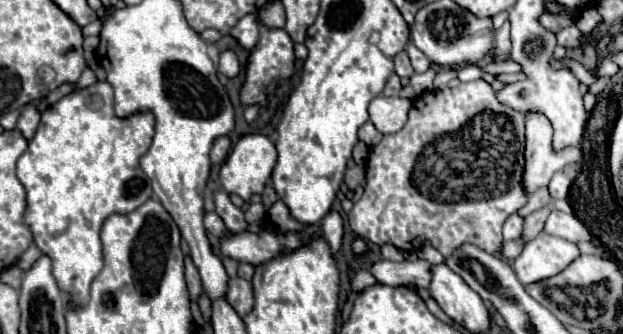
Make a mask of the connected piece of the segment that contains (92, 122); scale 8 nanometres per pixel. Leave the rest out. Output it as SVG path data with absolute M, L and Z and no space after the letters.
M97 81L89 87L83 87L83 89L77 89L65 97L61 97L57 103L49 105L43 113L41 113L41 123L33 135L33 139L29 141L29 147L27 151L19 157L17 161L17 177L19 181L23 183L23 187L27 189L27 201L29 201L29 207L27 207L27 213L25 213L25 223L31 227L33 235L35 235L35 243L37 247L51 257L53 261L53 275L61 287L61 291L65 291L69 295L69 305L71 307L83 307L87 305L89 301L89 287L91 287L91 281L97 277L97 273L101 271L103 267L103 253L101 253L101 247L99 247L99 231L101 231L101 225L103 221L113 215L113 213L131 213L135 211L139 205L143 205L149 197L153 197L153 191L151 191L151 181L147 179L147 175L141 171L139 167L139 159L141 155L147 153L151 141L153 141L153 135L155 135L155 117L151 111L143 111L143 113L135 113L131 117L115 117L115 109L113 109L113 89L107 81Z

